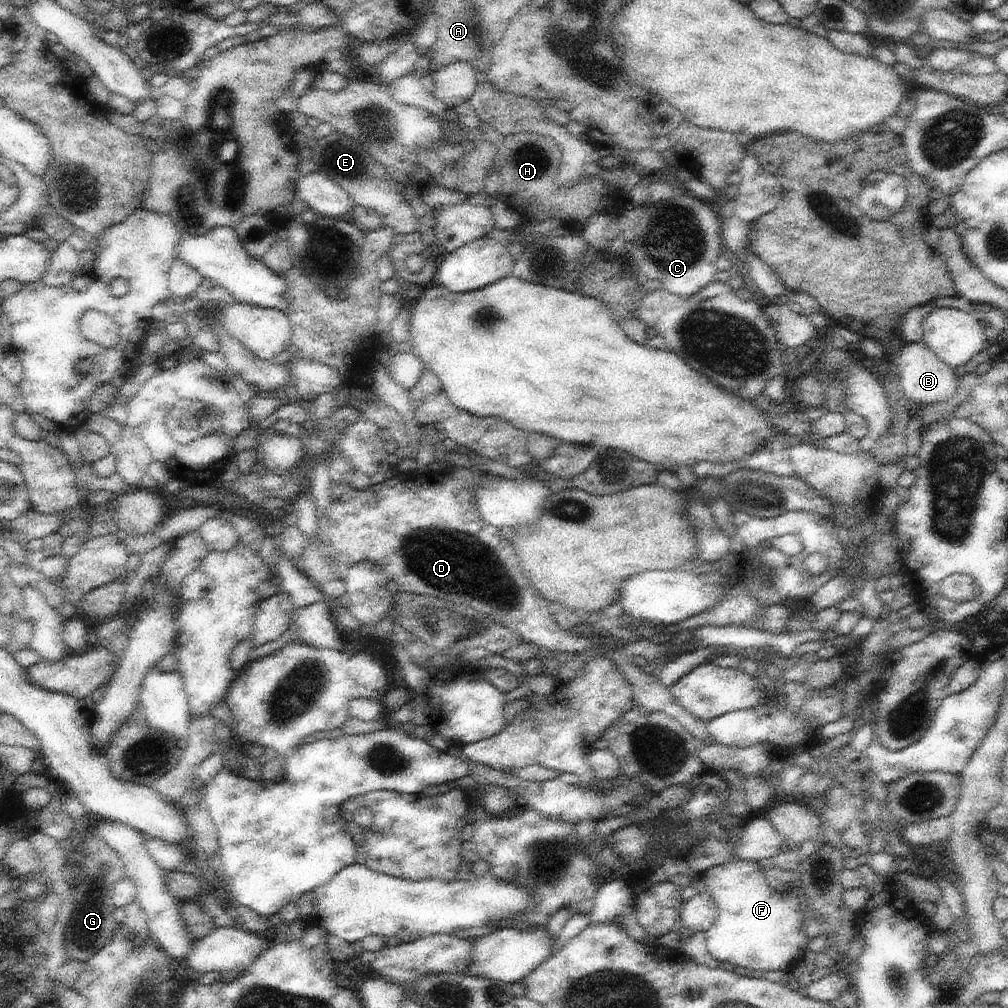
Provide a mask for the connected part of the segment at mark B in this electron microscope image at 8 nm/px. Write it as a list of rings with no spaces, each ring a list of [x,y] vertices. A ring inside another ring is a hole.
[[[921,339],[918,343],[904,343],[896,357],[896,372],[900,376],[901,388],[913,404],[937,404],[950,400],[956,394],[959,378],[950,364],[943,362]]]

